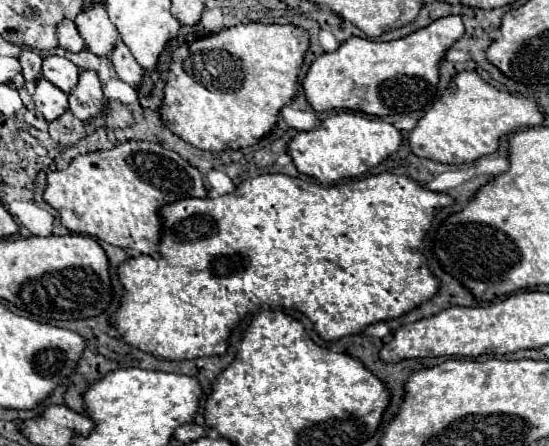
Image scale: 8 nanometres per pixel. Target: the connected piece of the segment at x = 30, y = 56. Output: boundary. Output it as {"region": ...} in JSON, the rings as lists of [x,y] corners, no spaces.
{"region":[[[24,47],[20,57],[18,57],[20,65],[22,65],[22,75],[26,79],[26,83],[32,83],[40,77],[40,69],[42,69],[42,57],[30,49],[30,47]]]}

